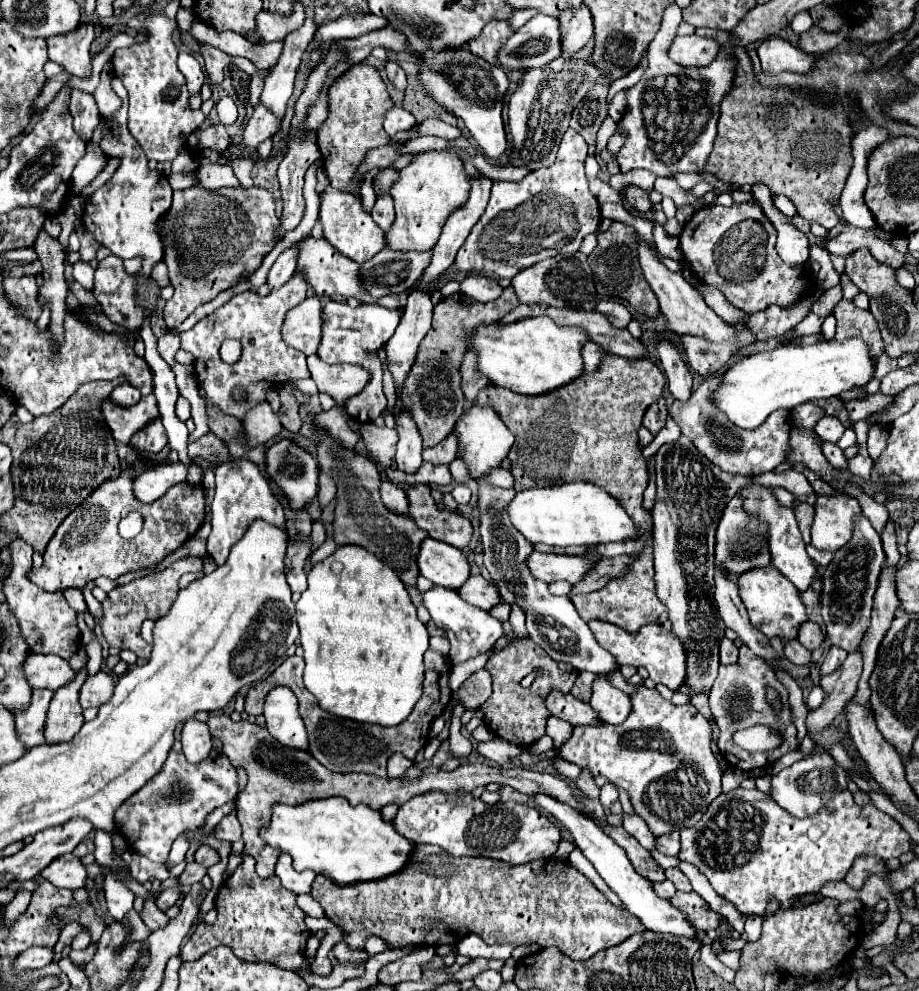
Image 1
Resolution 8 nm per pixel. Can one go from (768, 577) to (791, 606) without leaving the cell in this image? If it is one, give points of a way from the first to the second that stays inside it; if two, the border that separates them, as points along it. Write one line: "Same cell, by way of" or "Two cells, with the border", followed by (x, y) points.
Same cell, by way of (793, 605)

